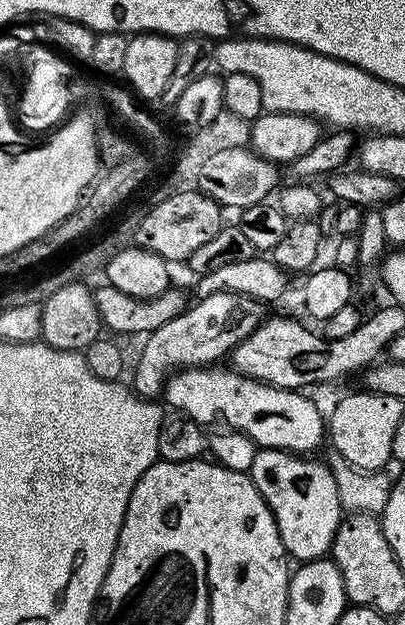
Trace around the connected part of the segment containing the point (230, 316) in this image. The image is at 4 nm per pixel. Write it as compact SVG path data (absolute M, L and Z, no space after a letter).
M217 292L192 301L181 316L173 316L169 324L161 324L153 333L146 335L143 351L135 362L133 389L140 398L158 399L164 383L172 372L180 368L206 367L226 359L236 344L245 340L259 327L265 317L264 303L244 294Z

